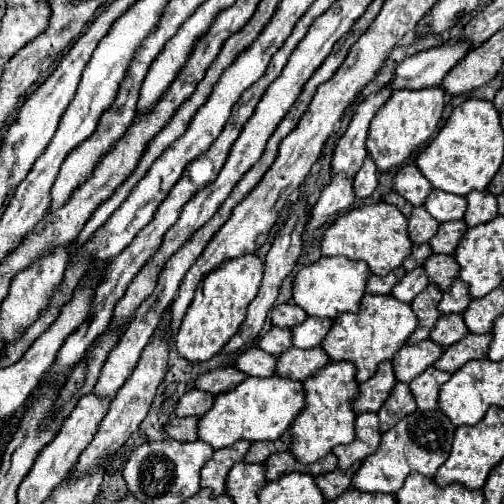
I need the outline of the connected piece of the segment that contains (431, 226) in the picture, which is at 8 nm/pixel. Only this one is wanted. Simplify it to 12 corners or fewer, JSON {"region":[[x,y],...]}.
{"region":[[423,206],[413,208],[409,238],[429,242],[437,234],[437,220]]}

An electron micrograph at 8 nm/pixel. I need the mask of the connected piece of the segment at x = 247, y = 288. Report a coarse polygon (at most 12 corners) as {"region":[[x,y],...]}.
{"region":[[255,254],[225,260],[199,284],[175,336],[205,362],[245,320],[263,280]]}

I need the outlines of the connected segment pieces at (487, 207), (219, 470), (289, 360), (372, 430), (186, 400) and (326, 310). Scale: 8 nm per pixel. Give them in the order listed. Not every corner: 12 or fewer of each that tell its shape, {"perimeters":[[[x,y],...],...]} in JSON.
{"perimeters":[[[483,192],[467,194],[467,226],[497,216],[497,198]],[[239,440],[215,450],[201,470],[201,486],[225,492],[229,470],[253,442]],[[321,346],[289,348],[277,376],[303,382],[331,360]],[[357,414],[357,438],[333,448],[339,468],[377,452],[379,416]],[[189,390],[181,396],[177,416],[203,416],[215,394]],[[345,256],[301,268],[293,302],[309,316],[359,312],[371,272]]]}

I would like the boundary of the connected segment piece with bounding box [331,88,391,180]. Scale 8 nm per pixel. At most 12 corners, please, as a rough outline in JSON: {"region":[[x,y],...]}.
{"region":[[381,88],[357,106],[335,144],[331,176],[353,180],[367,156],[365,138],[377,110],[389,100]]}

